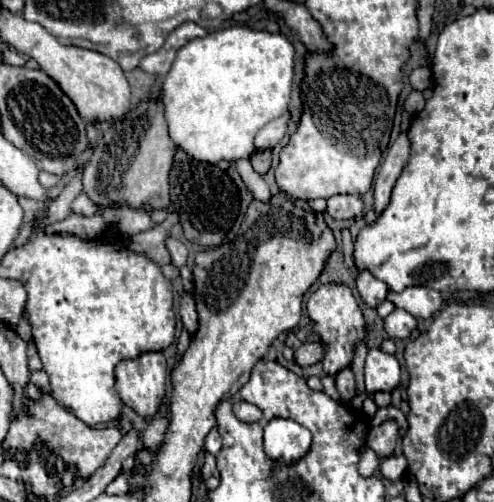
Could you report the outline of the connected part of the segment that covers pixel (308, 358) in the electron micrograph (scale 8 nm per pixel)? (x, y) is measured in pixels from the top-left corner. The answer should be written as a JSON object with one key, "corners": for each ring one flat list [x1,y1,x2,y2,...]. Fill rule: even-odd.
{"corners":[[304,343,300,349,294,351,294,361,300,367,310,367,322,359,322,345,320,343]]}

